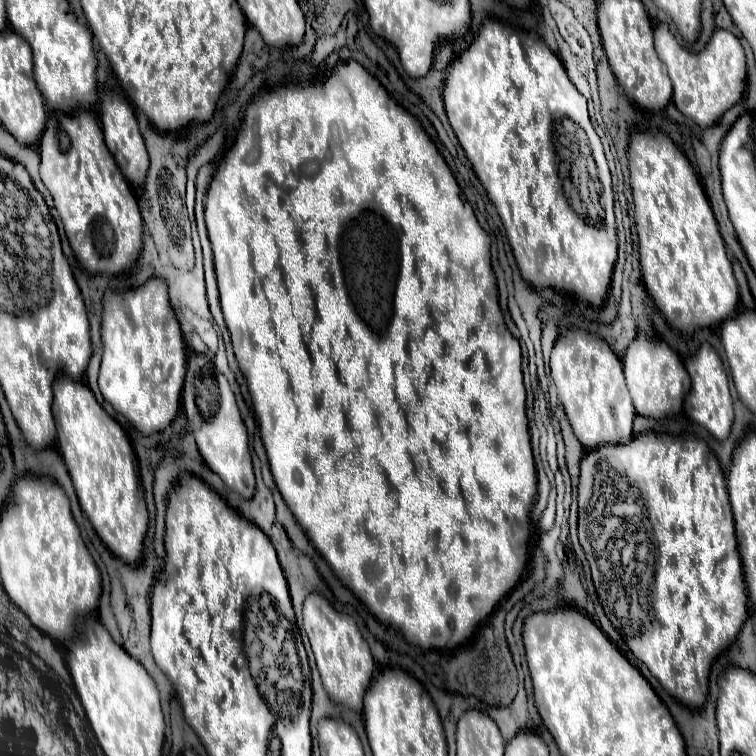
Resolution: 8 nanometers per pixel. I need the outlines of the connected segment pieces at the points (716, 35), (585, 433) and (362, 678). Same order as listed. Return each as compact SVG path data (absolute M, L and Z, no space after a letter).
M657 24L655 50L661 62L669 70L673 86L673 104L697 126L707 128L719 122L719 118L741 100L741 94L745 90L745 76L747 76L745 54L741 42L731 32L723 28L715 28L709 44L701 52L693 54L679 44L679 40L673 36L667 24Z
M559 328L551 352L551 376L569 424L585 448L625 444L633 438L635 408L625 384L623 366L603 338L575 328Z
M309 592L303 604L303 626L309 636L317 670L321 674L321 682L327 690L327 694L339 702L349 706L355 712L363 710L363 694L369 688L373 674L375 674L375 660L369 652L369 646L361 632L357 630L357 624L349 616L341 616L323 594Z

